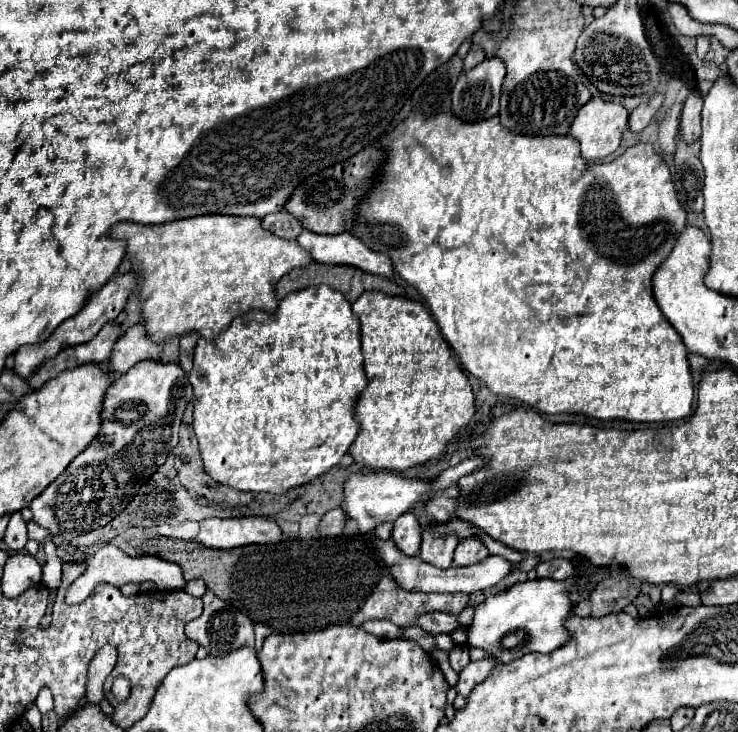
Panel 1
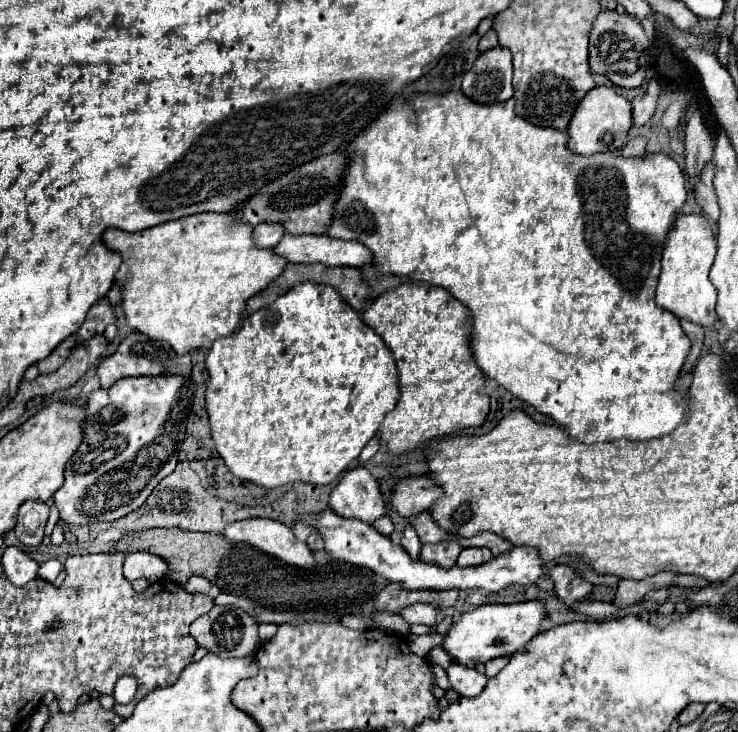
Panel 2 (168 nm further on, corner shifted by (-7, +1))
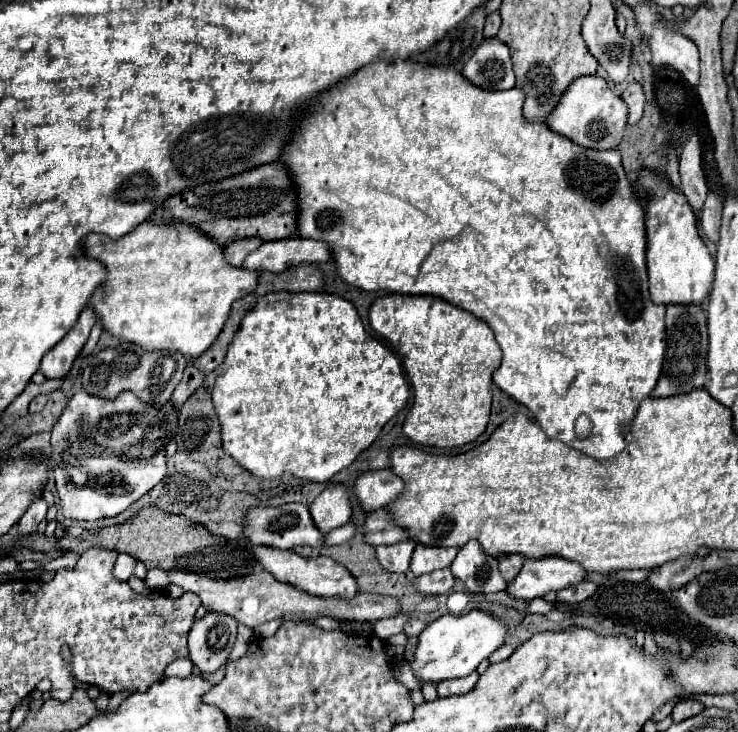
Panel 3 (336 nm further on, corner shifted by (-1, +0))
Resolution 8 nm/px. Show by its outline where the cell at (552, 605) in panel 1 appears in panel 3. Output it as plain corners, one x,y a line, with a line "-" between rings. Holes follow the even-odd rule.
469,611
463,615
443,615
429,623
419,635
417,651
411,661
411,669
423,683
457,679
473,673
481,661
485,661
493,651
497,651
507,637
507,623
487,611

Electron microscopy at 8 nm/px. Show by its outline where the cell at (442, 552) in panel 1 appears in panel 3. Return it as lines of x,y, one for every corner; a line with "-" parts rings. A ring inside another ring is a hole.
417,543
411,559
411,571
413,575
425,575
433,573
437,569
447,569
451,561
455,559
457,549
445,549
445,547
429,547

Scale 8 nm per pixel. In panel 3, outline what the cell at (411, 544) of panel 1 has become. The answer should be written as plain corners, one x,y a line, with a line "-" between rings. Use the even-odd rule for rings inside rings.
401,541
393,545
379,545
377,547
377,559
387,571
405,573
411,563
411,555
415,549
415,541

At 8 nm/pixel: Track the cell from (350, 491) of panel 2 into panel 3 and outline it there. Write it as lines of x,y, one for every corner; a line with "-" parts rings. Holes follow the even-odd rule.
333,483
329,485
311,505
309,505
311,517
315,525
323,531
329,533
331,529
337,529
345,523
351,521
351,499
349,491
343,483

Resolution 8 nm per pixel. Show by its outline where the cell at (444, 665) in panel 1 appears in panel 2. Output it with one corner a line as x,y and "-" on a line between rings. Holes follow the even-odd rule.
433,646
428,653
429,662
433,662
433,664
439,664
439,666
443,666
443,668
449,668
451,666
451,658
449,658
449,654
443,650
443,646

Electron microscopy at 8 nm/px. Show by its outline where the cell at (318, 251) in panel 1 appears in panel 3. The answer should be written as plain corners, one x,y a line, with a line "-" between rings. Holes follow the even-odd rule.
291,237
277,241
263,241
263,245
253,251
243,267
255,271
285,271
291,265
299,263
327,263
333,259
331,247
325,241
307,239
307,237

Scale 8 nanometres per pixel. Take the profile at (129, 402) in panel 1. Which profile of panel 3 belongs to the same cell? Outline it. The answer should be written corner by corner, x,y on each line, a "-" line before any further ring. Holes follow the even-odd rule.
77,391
55,423
51,437
53,449
49,455
49,467
55,473
55,489
63,515
75,521
95,521
115,517
129,509
129,505
141,499
165,477
167,443
177,435
177,425
179,409
171,401
165,405
149,405
129,391
119,393
113,401
109,401
105,397
93,397
85,391

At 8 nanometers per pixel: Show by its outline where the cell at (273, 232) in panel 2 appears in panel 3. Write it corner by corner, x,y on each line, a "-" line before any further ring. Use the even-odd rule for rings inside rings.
245,237
245,239
235,239
233,243
229,243
225,247
225,257
227,257
227,263
233,265
233,267
241,267
245,257
249,253
253,253
263,241
259,237

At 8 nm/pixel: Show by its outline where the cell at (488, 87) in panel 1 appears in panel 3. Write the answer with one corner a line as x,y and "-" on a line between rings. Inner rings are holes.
485,39
463,67
463,77
485,91
507,91
515,87
509,47
497,39

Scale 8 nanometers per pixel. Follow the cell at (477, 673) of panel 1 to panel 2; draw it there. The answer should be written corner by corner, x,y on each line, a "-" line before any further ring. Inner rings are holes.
451,664
447,668
447,676
449,676
451,688
459,696
479,696
479,692
487,684
485,674
479,674
475,668
459,668
459,664

